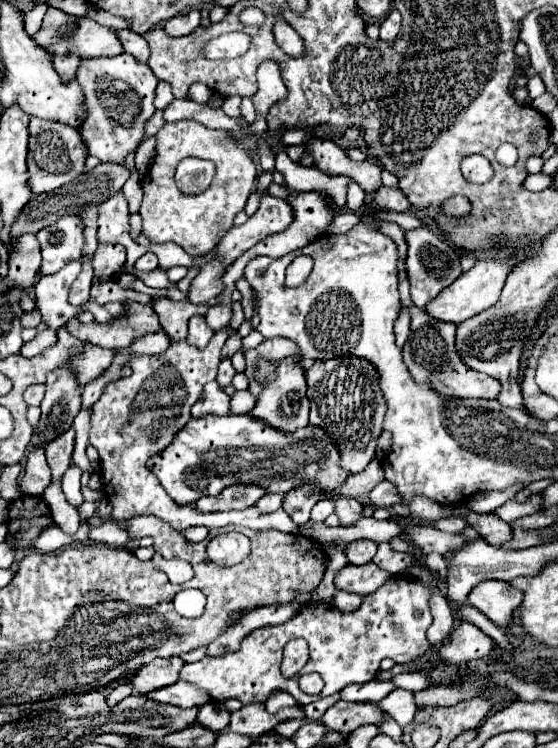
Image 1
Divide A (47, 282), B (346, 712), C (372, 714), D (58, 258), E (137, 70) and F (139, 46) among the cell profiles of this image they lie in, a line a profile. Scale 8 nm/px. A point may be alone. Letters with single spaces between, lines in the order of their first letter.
A
B C
D
E
F

